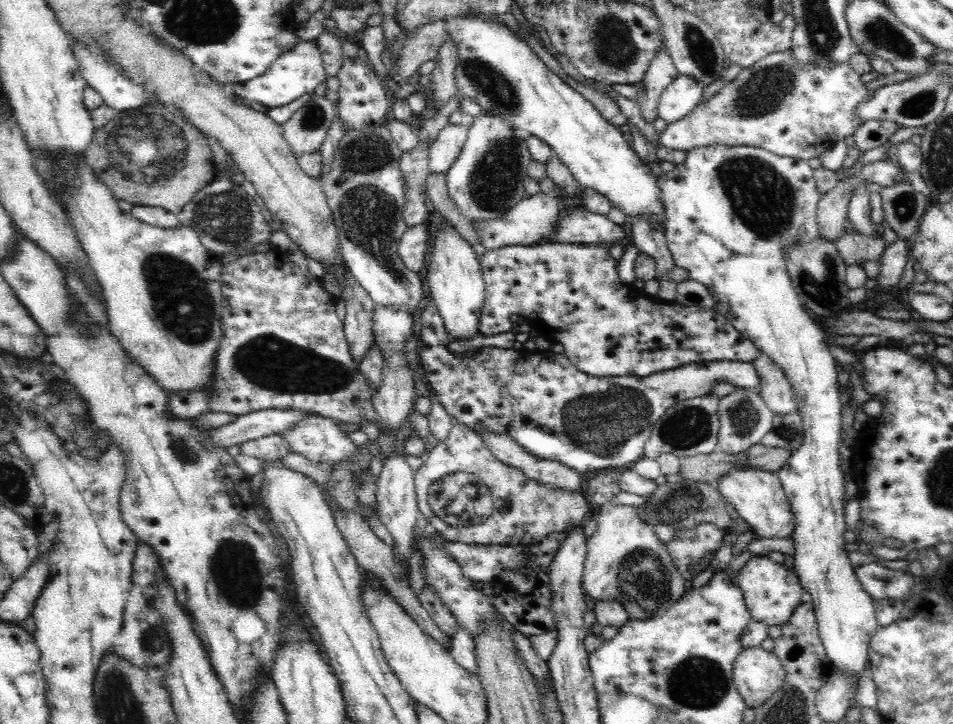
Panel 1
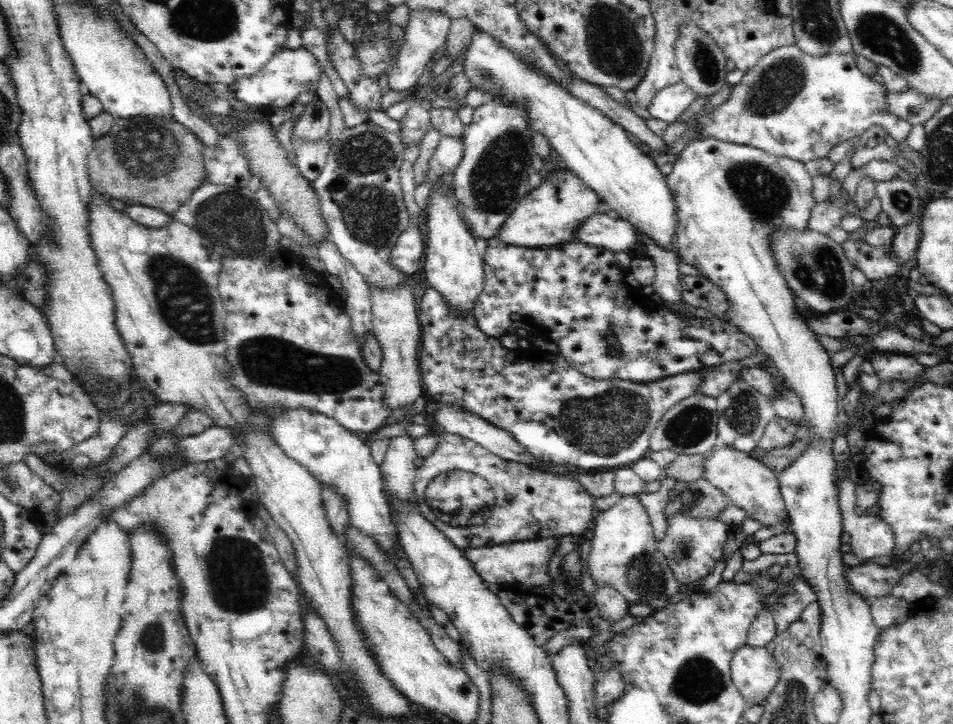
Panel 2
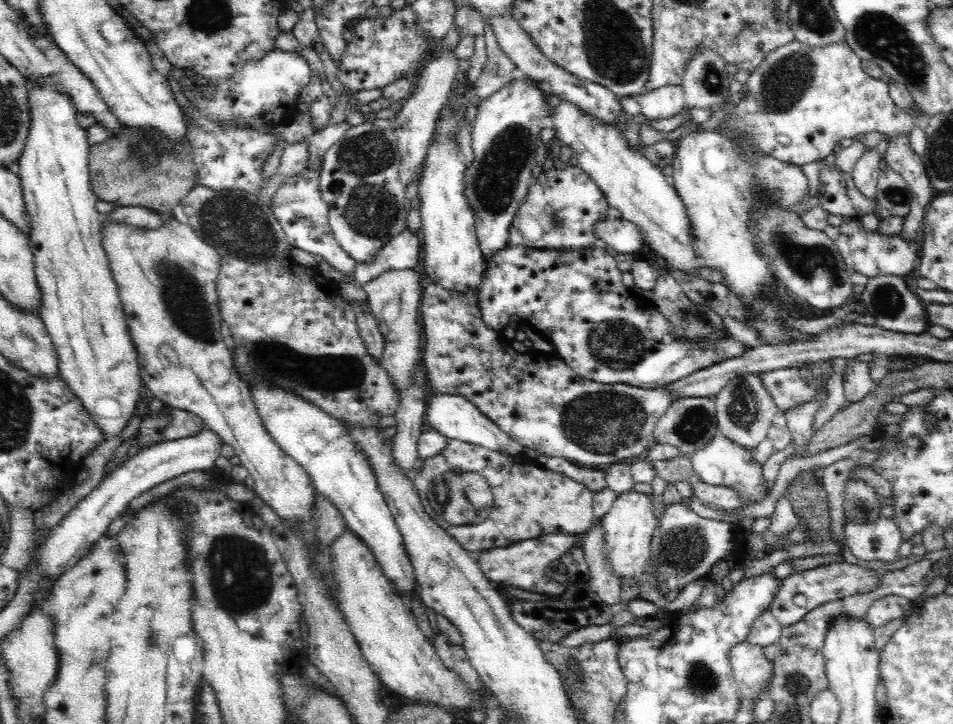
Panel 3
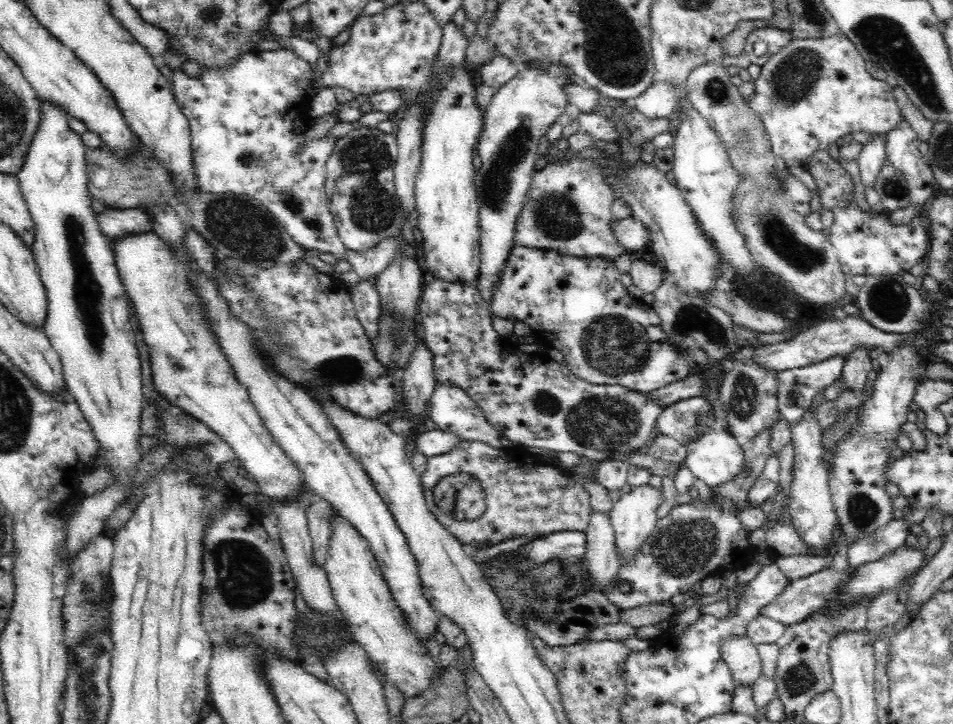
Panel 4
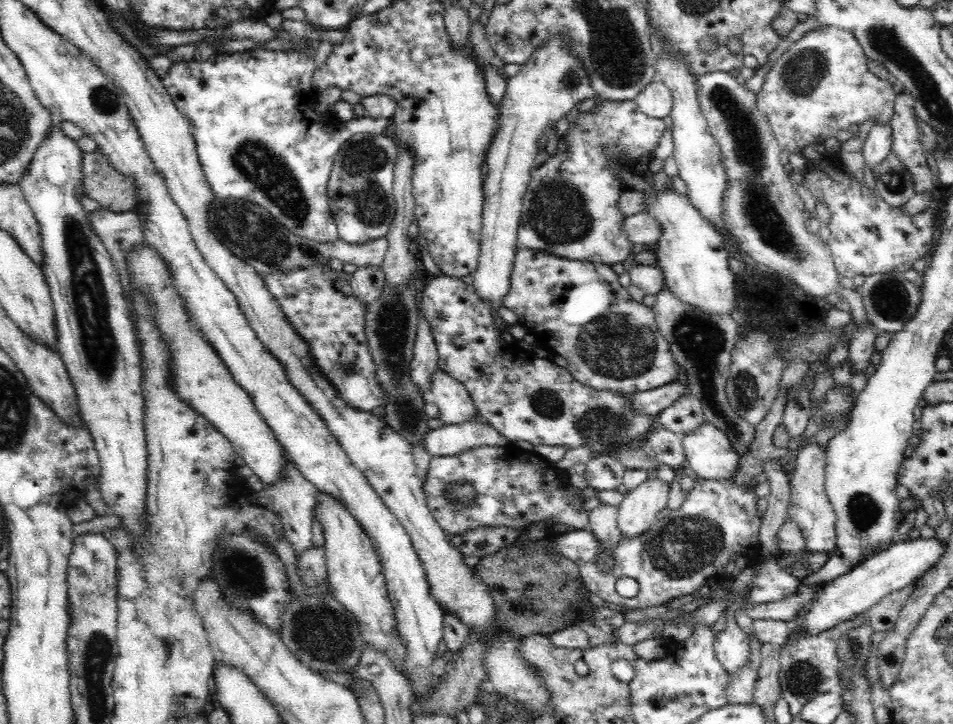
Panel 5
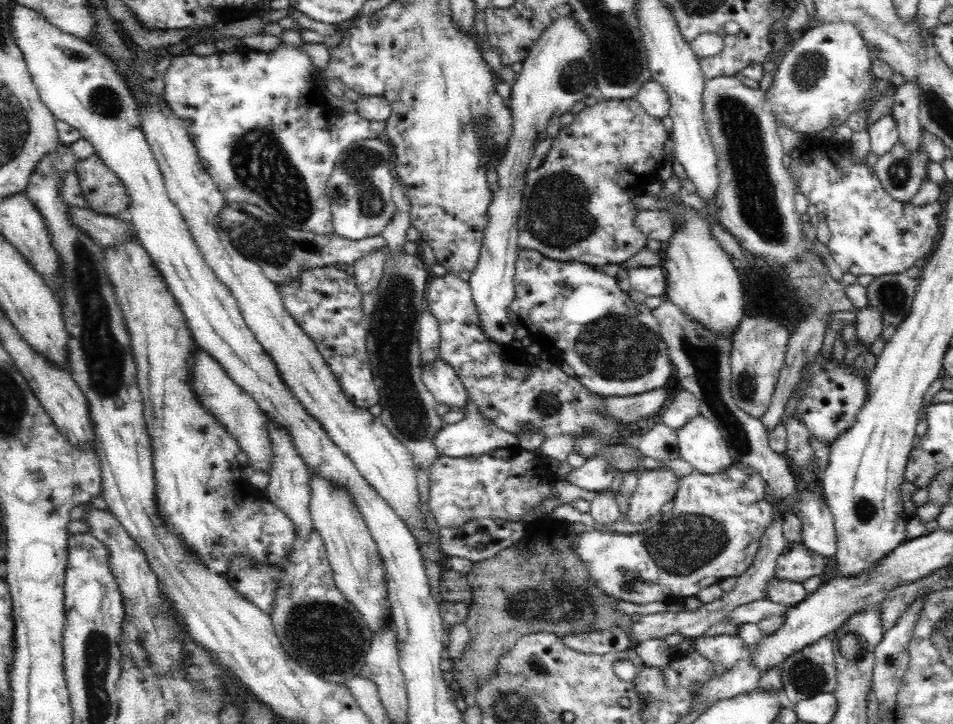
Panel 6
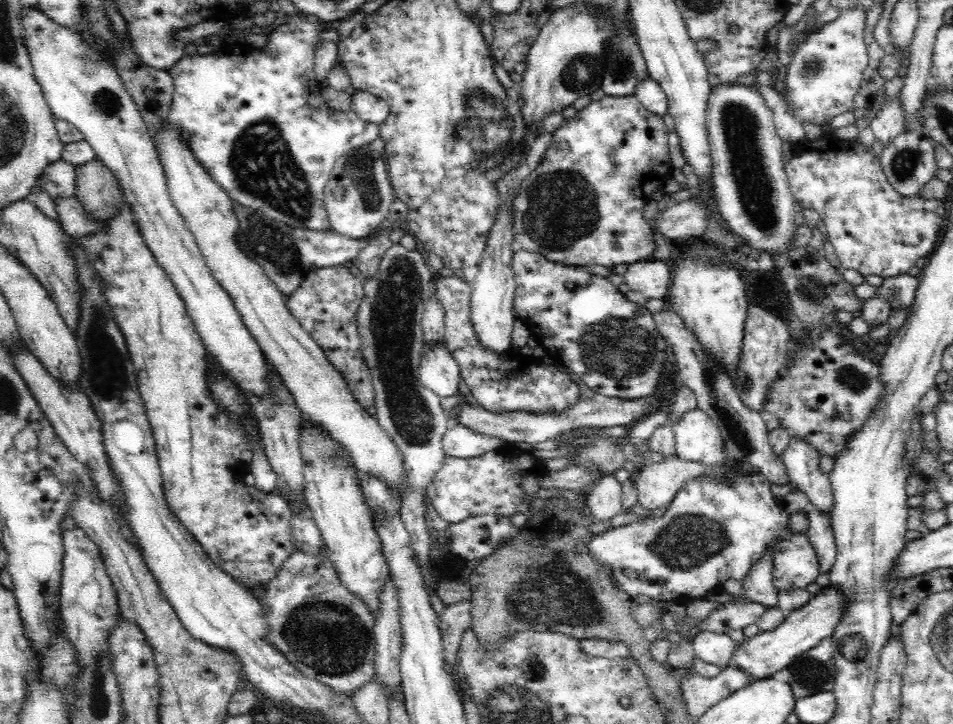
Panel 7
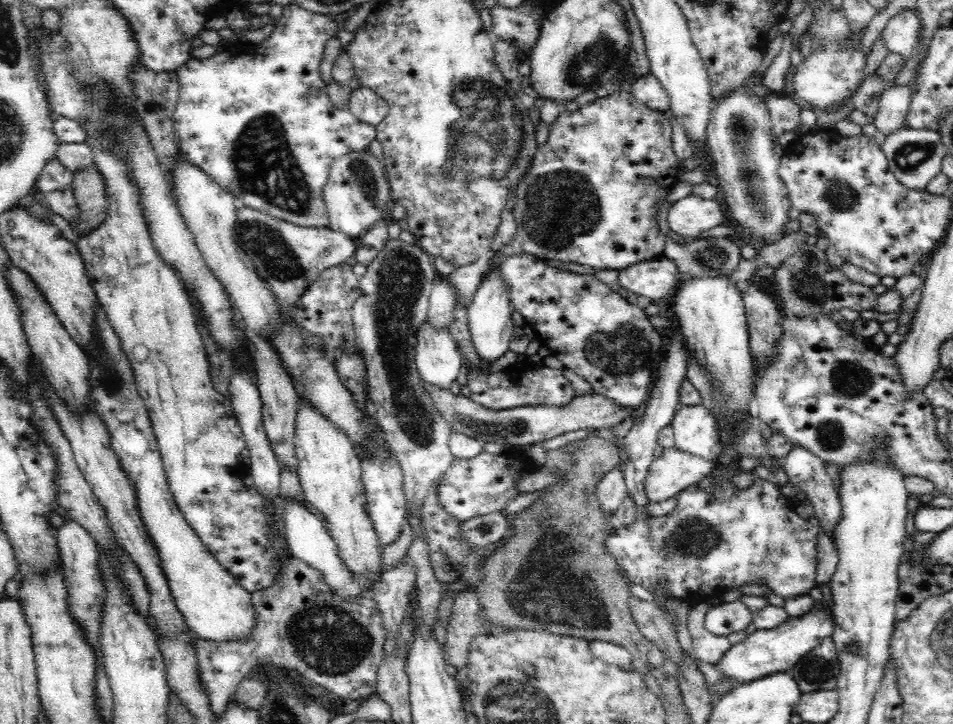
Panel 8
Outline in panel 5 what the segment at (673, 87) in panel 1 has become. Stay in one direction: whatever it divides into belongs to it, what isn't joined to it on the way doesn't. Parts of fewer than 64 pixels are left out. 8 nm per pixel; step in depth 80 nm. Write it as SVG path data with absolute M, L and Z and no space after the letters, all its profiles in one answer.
M659 79L647 84L635 100L643 114L658 119L664 119L671 114L674 102L672 91Z

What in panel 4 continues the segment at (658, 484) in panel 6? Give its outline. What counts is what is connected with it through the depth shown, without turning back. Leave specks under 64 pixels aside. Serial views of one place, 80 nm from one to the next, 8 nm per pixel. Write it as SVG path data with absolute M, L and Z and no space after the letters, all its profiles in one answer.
M650 485L632 487L628 493L619 492L619 499L614 502L608 514L608 521L612 525L614 549L616 549L620 566L633 563L639 555L645 540L650 536L652 529L659 520L656 515L656 508L660 502L662 502L662 491L658 491Z

